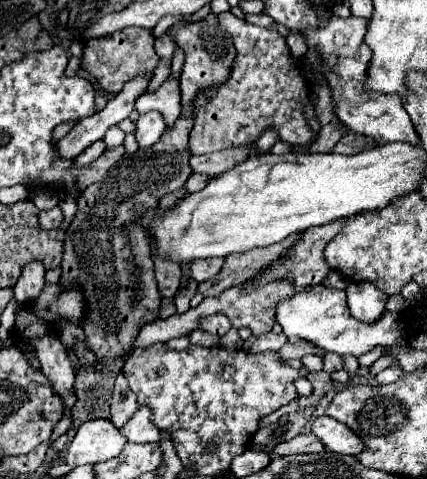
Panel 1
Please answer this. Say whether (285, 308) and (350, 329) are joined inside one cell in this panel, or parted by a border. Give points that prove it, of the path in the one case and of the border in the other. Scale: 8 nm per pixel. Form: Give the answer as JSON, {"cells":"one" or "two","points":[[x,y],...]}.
{"cells":"one","points":[[292,319],[324,323],[350,325]]}

